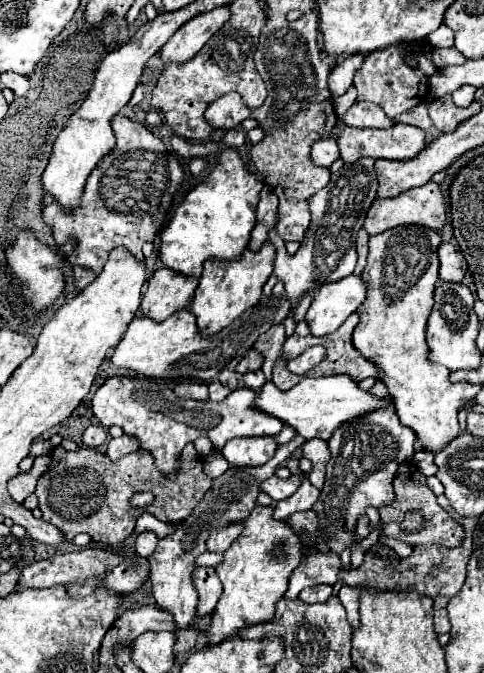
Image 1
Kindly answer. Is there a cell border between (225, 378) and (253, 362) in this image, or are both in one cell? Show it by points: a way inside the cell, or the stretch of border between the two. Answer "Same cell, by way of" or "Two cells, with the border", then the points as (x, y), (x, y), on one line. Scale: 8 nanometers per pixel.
Two cells, with the border (241, 378), (239, 374), (236, 373), (236, 365), (240, 363), (240, 361), (243, 359), (245, 355)

